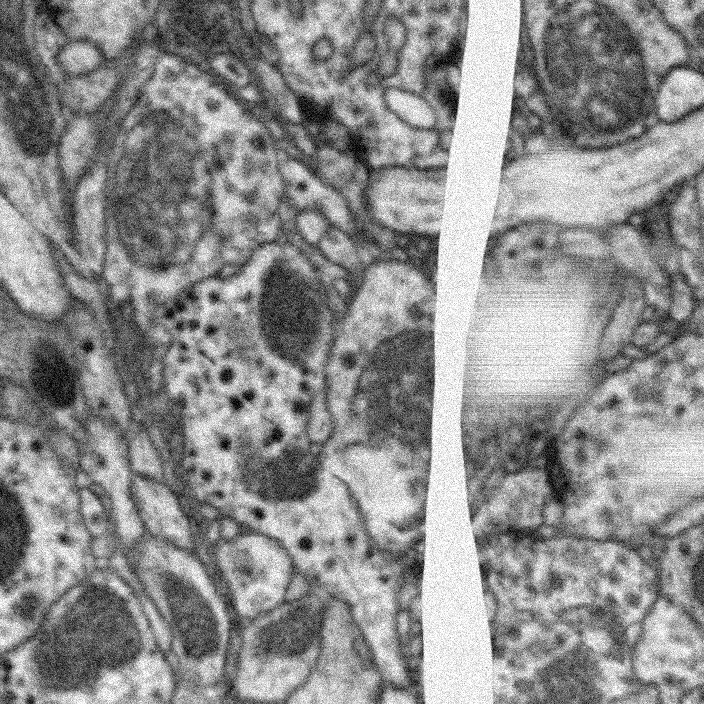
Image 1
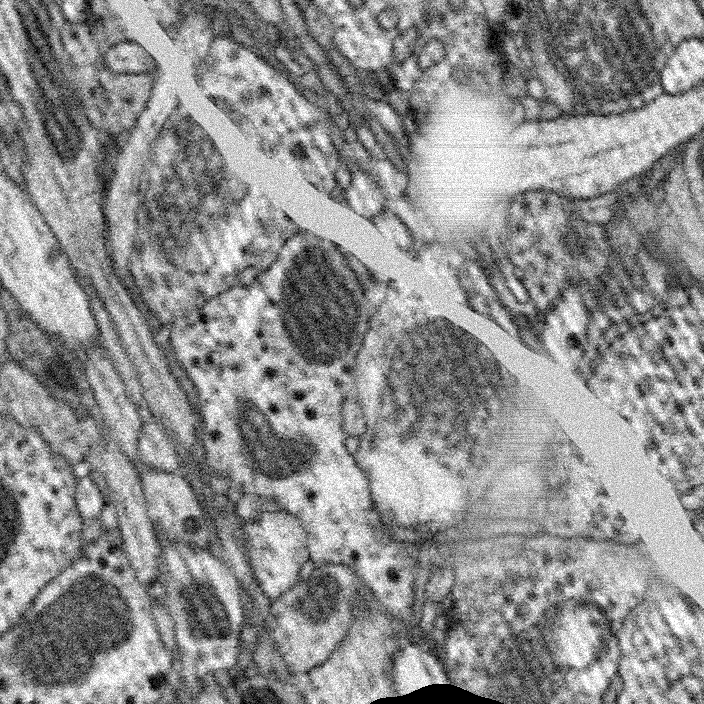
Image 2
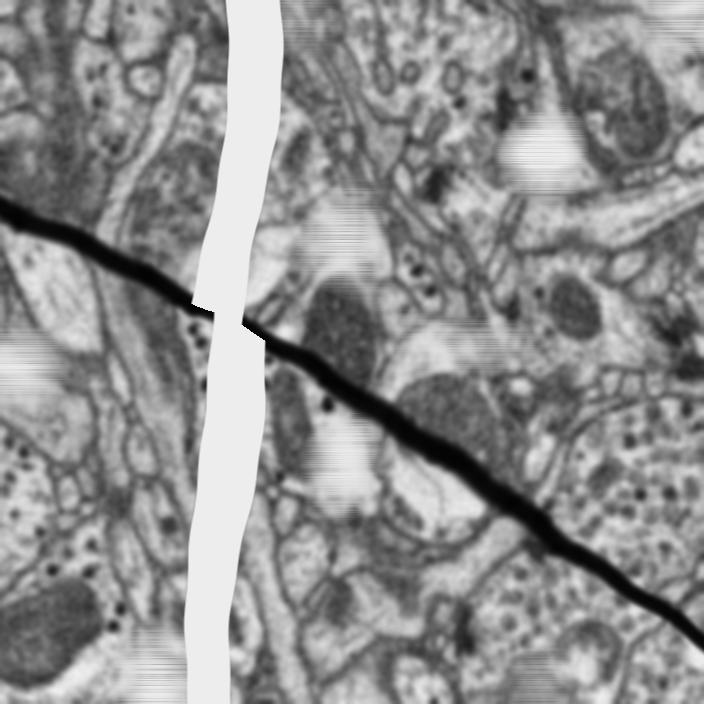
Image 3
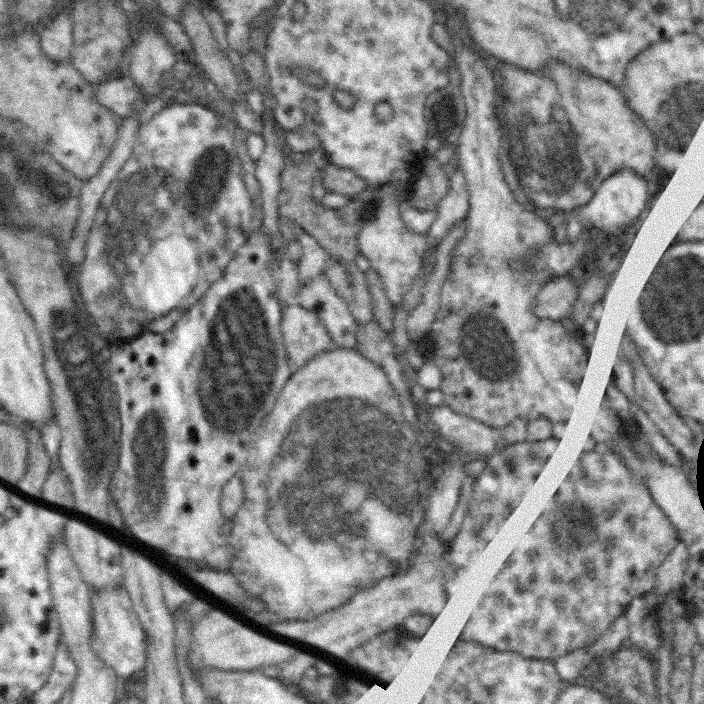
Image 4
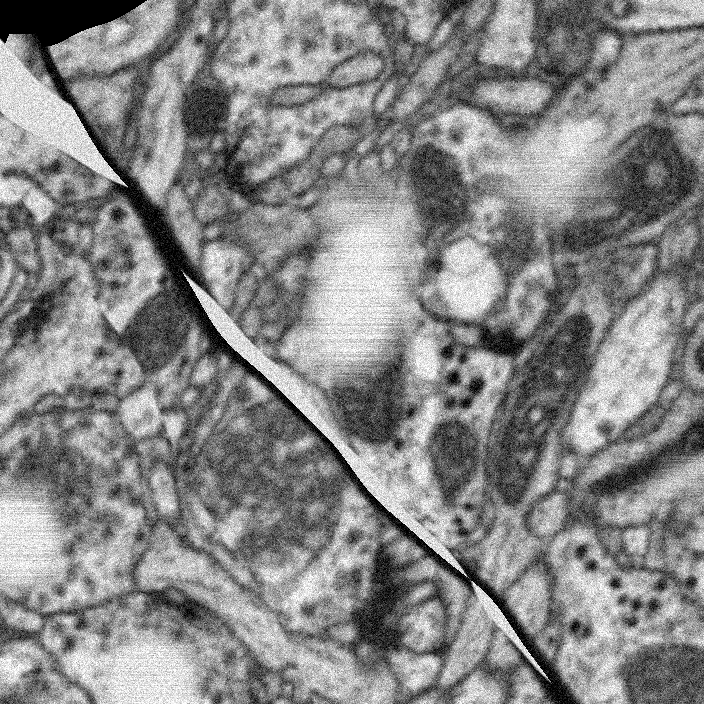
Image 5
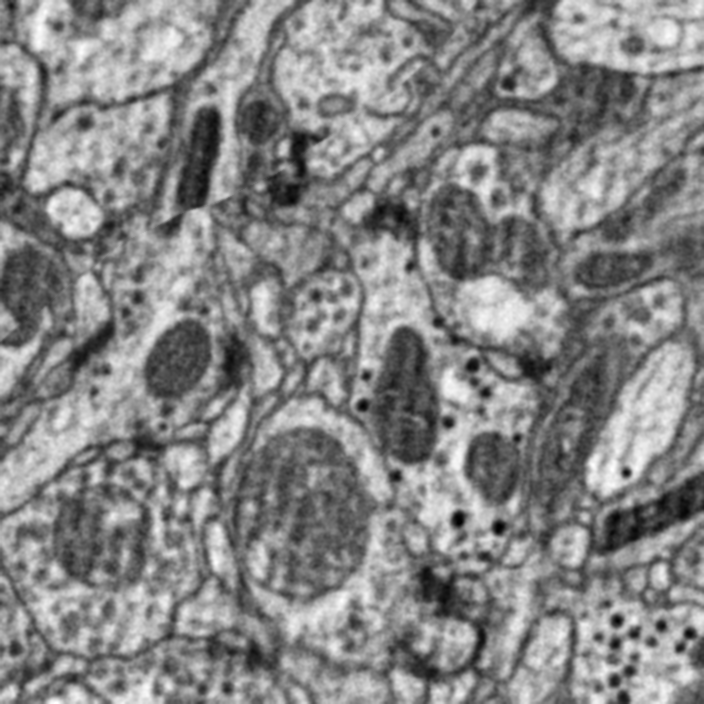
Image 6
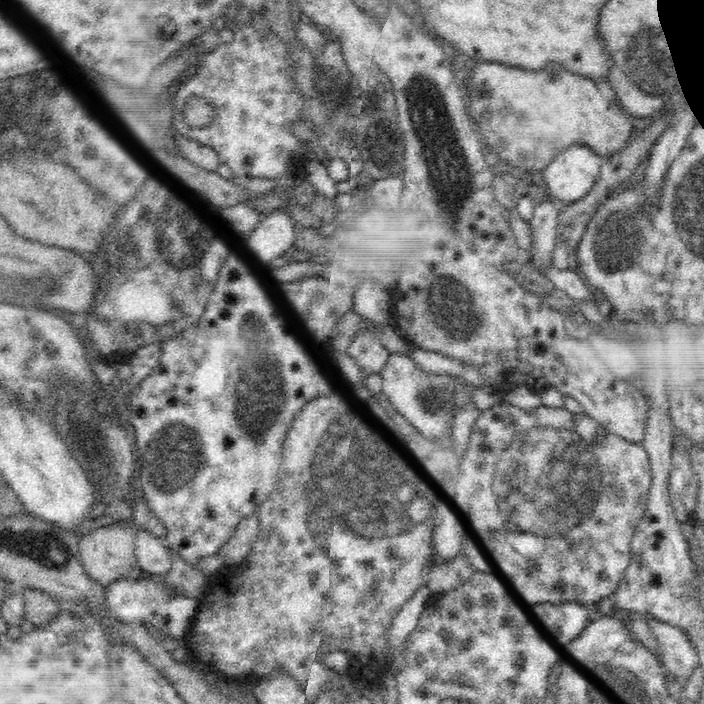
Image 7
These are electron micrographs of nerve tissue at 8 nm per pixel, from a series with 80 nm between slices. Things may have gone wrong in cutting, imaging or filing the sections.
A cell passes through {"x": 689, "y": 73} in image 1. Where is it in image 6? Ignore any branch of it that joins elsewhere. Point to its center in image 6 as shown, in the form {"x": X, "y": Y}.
{"x": 70, "y": 210}

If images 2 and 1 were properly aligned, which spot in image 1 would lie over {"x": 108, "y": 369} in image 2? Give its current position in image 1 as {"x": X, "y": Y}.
{"x": 105, "y": 383}

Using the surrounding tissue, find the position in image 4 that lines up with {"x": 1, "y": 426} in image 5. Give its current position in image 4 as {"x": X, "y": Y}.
{"x": 625, "y": 467}

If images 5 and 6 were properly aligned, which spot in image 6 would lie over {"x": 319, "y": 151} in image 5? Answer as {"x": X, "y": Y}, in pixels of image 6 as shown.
{"x": 349, "y": 180}

